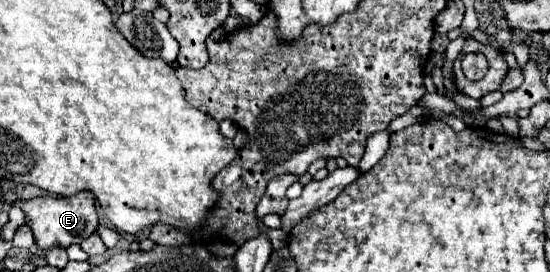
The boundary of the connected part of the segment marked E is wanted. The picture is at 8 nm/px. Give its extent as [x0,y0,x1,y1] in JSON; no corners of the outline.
[18,192,98,250]

